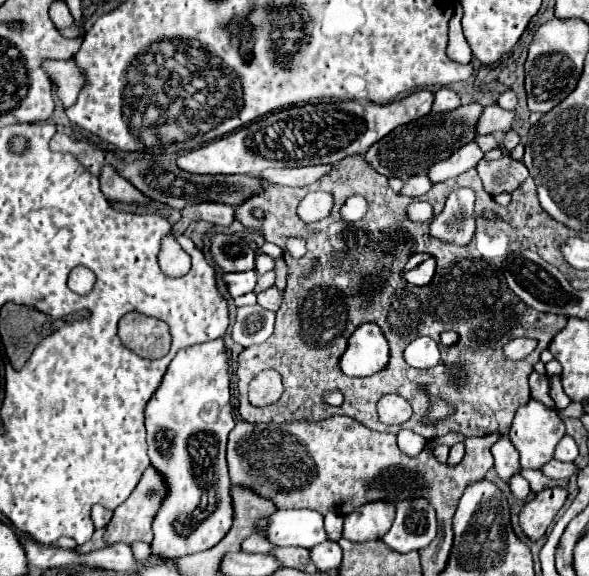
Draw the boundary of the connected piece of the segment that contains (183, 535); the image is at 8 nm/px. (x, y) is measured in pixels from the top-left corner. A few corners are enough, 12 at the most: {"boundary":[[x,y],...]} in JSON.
{"boundary":[[223,338],[177,352],[145,406],[169,482],[153,554],[233,524]]}

